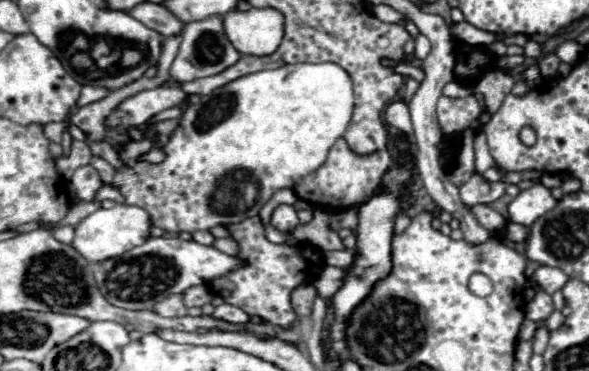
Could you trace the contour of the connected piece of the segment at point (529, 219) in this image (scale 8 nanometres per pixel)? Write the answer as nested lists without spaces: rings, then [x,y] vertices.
[[[534,184],[532,188],[522,190],[516,196],[516,200],[510,202],[510,206],[508,206],[510,222],[530,226],[536,218],[540,218],[544,212],[548,212],[548,208],[552,208],[552,204],[556,204],[556,200],[552,198],[550,190],[542,184]]]

